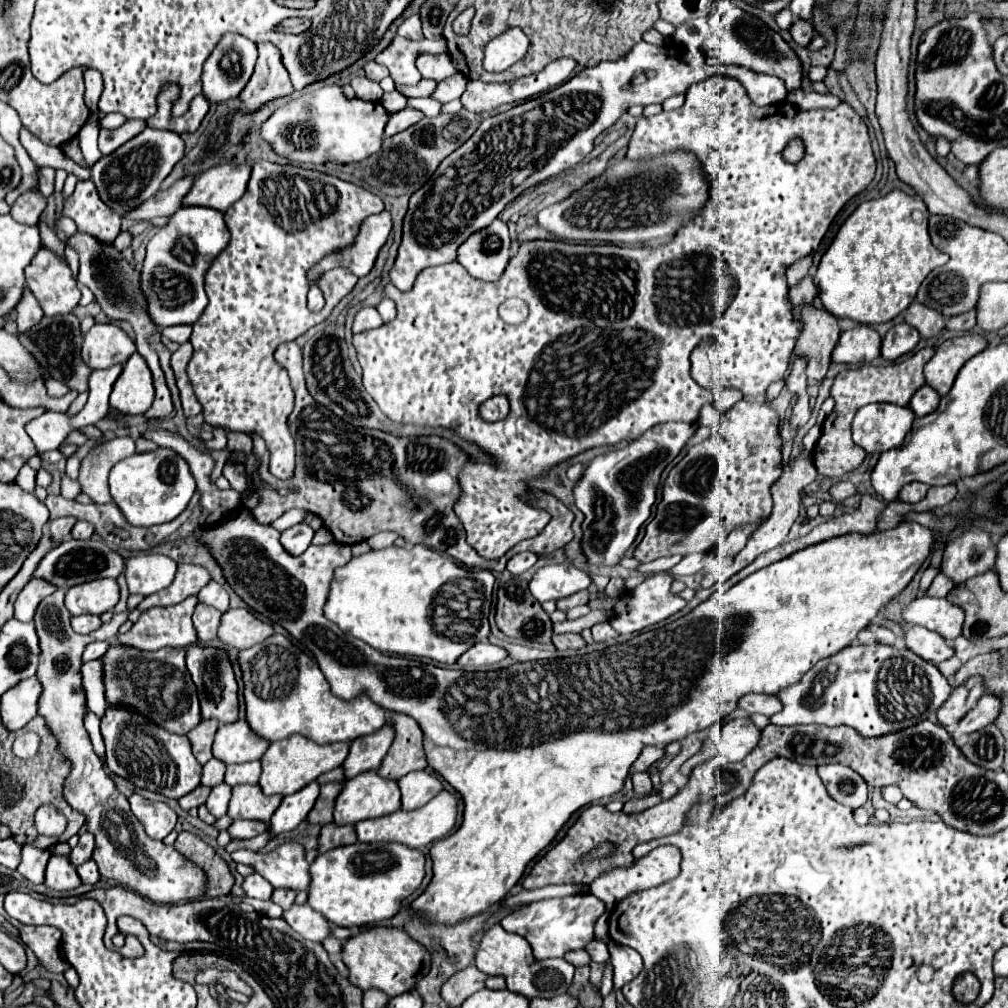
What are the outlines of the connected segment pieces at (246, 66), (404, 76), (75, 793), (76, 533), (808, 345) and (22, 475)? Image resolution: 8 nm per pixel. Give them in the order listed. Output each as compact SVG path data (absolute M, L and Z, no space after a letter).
M223 34L221 42L215 46L213 54L207 58L203 68L203 94L207 96L207 100L217 104L235 98L249 82L255 62L257 62L257 46L249 38L241 34Z
M395 36L393 42L383 52L379 52L375 60L389 68L389 74L395 84L417 84L421 80L421 74L415 66L415 60L419 54L425 53L447 54L446 40L442 37L413 41Z
M59 588L57 592L53 592L51 596L47 596L35 612L35 628L39 634L39 642L41 642L41 658L39 658L39 670L37 670L37 678L43 684L43 694L41 694L41 704L39 704L39 714L47 720L47 726L57 734L59 738L59 746L65 752L65 756L73 762L73 770L69 774L69 778L65 780L65 800L79 812L83 812L87 816L87 828L89 832L95 836L95 852L93 852L93 860L99 866L99 874L103 878L111 878L117 880L121 886L129 886L133 892L141 894L147 900L153 900L157 904L175 904L201 898L207 890L207 874L189 858L185 858L183 854L179 854L173 846L167 846L159 840L151 840L145 834L145 828L141 826L141 822L133 816L133 812L129 810L129 802L123 794L117 792L113 780L109 778L109 774L103 770L103 762L99 760L99 756L93 752L91 740L87 730L83 728L83 716L85 716L85 696L83 696L83 688L81 688L81 654L85 650L87 644L95 642L95 640L111 640L117 636L119 626L123 622L127 622L129 610L115 614L113 620L109 624L103 624L101 628L97 628L97 632L91 632L87 636L81 636L77 632L73 632L71 624L69 624L69 610L63 604L65 598L65 590Z
M77 522L71 530L73 538L77 540L89 540L93 536L93 526L89 526L89 522Z
M805 306L803 320L805 332L801 334L795 352L809 356L807 376L821 382L831 364L831 352L839 340L841 330L837 326L837 318L825 308L819 310L813 306Z
M25 464L25 466L19 470L19 474L17 474L15 482L17 482L23 490L33 492L33 488L35 488L35 474L37 474L37 472L35 472L29 464Z

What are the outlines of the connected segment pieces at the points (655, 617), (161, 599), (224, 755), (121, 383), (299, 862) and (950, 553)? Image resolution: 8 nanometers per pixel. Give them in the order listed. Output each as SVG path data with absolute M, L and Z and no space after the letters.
M671 572L671 576L667 576L667 578L657 578L657 576L653 576L651 580L645 580L643 584L639 584L637 588L633 588L631 592L625 592L625 594L621 596L621 600L617 602L617 606L615 606L615 616L611 618L611 626L613 626L619 634L633 634L633 632L639 632L639 630L651 626L651 624L657 624L657 622L669 618L671 614L679 612L681 608L685 608L687 602L681 600L679 596L673 596L673 594L669 592L669 586L671 586L671 582L673 582L673 576L675 576L673 572Z
M179 564L179 570L175 574L175 580L169 588L151 594L147 598L143 598L143 602L137 606L141 612L145 612L147 608L153 606L173 606L183 602L187 596L197 594L207 582L211 580L207 568L197 566L197 564Z
M237 720L219 726L213 742L213 756L225 764L239 764L259 760L267 748L269 742L253 734L247 720Z
M133 354L125 364L111 392L111 408L123 414L145 414L153 404L153 378L141 354Z
M285 842L277 846L273 852L249 852L237 850L231 854L233 862L249 864L261 874L265 880L271 882L273 888L291 890L307 890L311 876L309 876L309 862L305 860L305 848L297 842Z
M969 526L961 536L953 538L945 546L941 572L955 584L961 584L991 570L995 566L995 558L997 550L991 536L979 526Z

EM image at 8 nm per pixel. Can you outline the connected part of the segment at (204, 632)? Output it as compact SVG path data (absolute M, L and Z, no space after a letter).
M197 604L193 614L193 624L197 628L199 642L209 642L217 636L217 626L221 624L221 612L213 610L213 606Z

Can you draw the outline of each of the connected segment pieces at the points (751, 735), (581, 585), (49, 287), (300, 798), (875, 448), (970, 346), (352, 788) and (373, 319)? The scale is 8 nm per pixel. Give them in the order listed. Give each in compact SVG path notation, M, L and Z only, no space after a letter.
M733 718L721 726L717 752L727 762L739 762L759 744L759 736L761 730L749 718Z
M553 564L543 566L533 574L529 590L539 602L547 602L567 598L579 590L589 588L589 584L589 574L575 568L573 564Z
M45 246L35 254L31 264L25 268L25 278L27 278L27 288L37 298L45 316L69 314L73 312L73 308L81 298L81 292L71 274L71 268L67 266L67 260L53 254Z
M311 782L297 794L285 796L279 810L271 818L271 832L281 834L281 832L289 832L289 830L297 828L311 812L311 808L319 796L319 788L321 788L319 782Z
M867 404L853 418L853 442L869 454L897 448L903 444L913 420L915 414L907 406Z
M965 334L945 340L937 348L937 354L925 364L927 384L937 390L939 396L945 396L951 390L955 376L963 368L963 364L985 348L987 338L981 334Z
M367 770L349 778L335 800L335 824L355 824L359 820L387 816L401 808L397 782L381 778L377 770Z
M363 308L359 310L359 314L355 316L355 322L353 322L353 332L359 334L359 332L367 332L367 330L373 330L373 328L379 328L383 324L379 312L375 308Z

